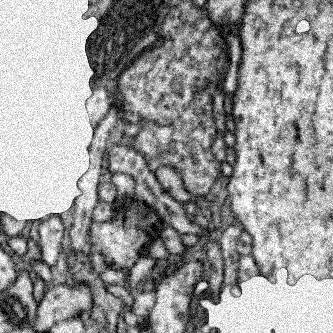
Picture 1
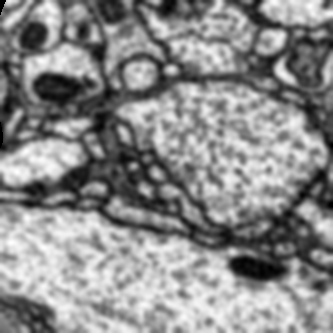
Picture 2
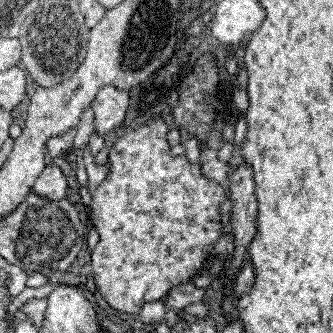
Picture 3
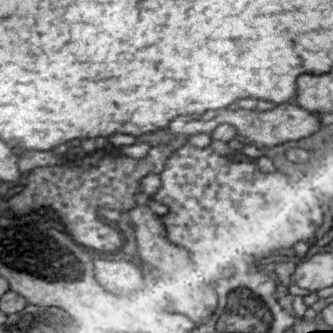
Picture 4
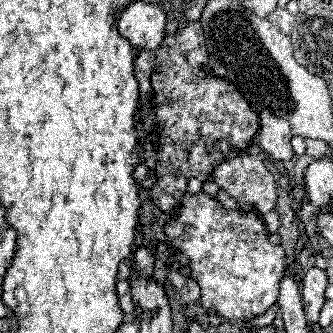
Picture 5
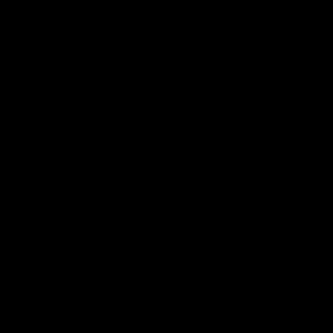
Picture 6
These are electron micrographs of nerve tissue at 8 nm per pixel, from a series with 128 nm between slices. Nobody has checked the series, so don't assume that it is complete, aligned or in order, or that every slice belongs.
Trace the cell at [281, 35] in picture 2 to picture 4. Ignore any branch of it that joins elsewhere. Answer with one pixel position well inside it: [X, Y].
[197, 302]

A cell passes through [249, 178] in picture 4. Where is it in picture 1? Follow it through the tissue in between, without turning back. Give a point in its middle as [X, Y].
[114, 246]

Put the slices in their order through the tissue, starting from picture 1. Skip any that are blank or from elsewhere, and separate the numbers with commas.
1, 5, 4, 3, 2

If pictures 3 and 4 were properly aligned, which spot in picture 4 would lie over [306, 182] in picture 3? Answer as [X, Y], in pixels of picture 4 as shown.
[149, 66]

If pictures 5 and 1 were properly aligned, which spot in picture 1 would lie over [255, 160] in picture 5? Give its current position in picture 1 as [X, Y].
[113, 130]

